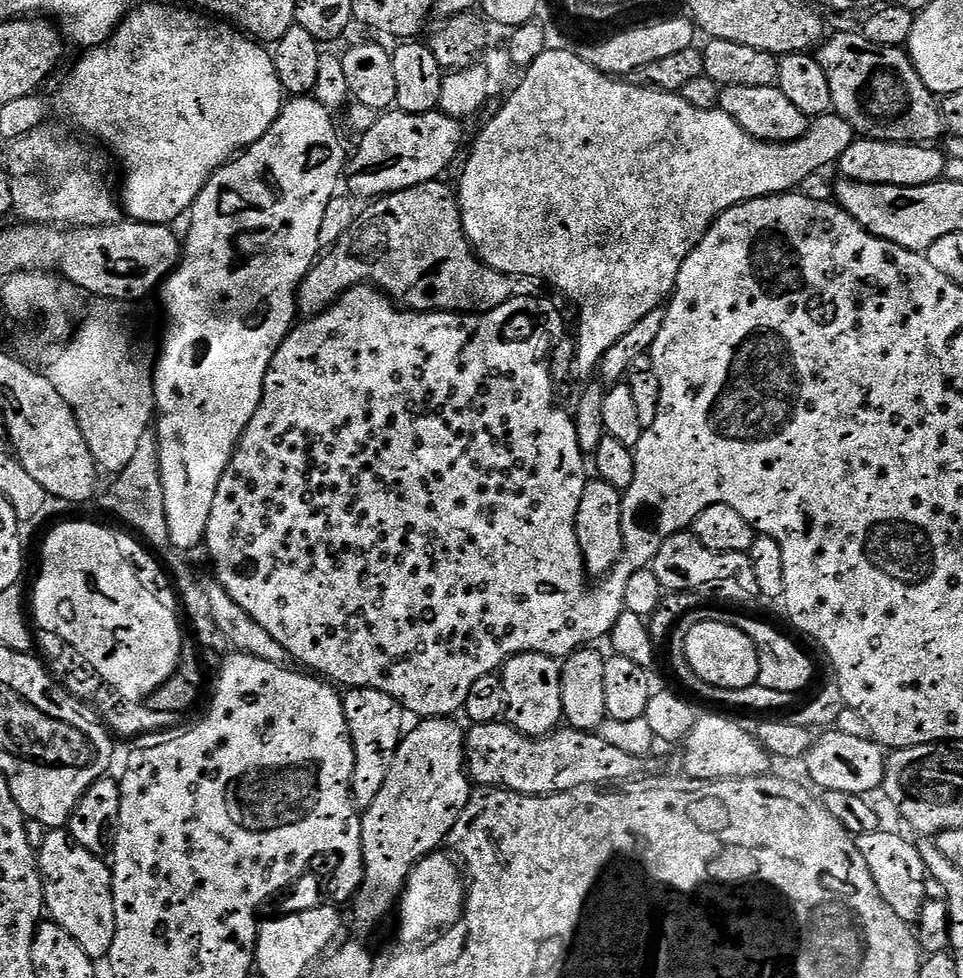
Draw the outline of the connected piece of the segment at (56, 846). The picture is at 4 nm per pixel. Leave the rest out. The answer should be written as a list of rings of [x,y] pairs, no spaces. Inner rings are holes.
[[[64,830],[47,833],[44,845],[39,845],[40,874],[44,877],[44,907],[47,915],[66,929],[86,950],[93,962],[111,957],[116,941],[116,911],[112,889],[112,869],[101,857],[90,854]]]

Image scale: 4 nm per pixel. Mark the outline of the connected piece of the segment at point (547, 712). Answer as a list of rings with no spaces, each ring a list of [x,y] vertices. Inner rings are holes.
[[[514,656],[504,663],[502,679],[508,703],[507,723],[527,736],[551,736],[564,720],[562,710],[561,661],[555,656]]]

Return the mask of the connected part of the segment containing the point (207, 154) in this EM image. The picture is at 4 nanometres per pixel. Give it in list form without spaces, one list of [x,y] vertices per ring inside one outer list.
[[[144,4],[139,8],[139,6],[133,7],[128,16],[125,17],[123,23],[120,24],[120,27],[116,29],[116,32],[112,37],[109,38],[107,44],[100,44],[97,48],[89,48],[87,51],[83,53],[84,56],[80,61],[77,62],[76,65],[72,68],[72,73],[68,76],[68,81],[65,82],[64,85],[60,88],[60,112],[65,116],[66,119],[69,120],[70,123],[73,124],[76,128],[81,128],[84,132],[89,132],[92,136],[97,136],[98,139],[101,140],[104,144],[109,144],[110,147],[113,148],[114,151],[117,152],[118,155],[121,156],[122,159],[128,163],[128,173],[124,176],[124,200],[122,196],[122,208],[126,213],[127,219],[129,221],[138,223],[138,224],[167,224],[171,225],[173,223],[172,220],[176,220],[180,215],[187,213],[193,202],[198,198],[198,194],[201,190],[206,186],[206,182],[210,179],[218,169],[224,167],[225,164],[228,163],[229,160],[240,155],[241,152],[248,149],[254,142],[258,142],[263,136],[266,135],[267,132],[271,130],[274,126],[274,122],[278,117],[280,117],[280,111],[284,109],[284,105],[286,103],[286,93],[284,88],[280,85],[280,79],[278,78],[278,70],[274,66],[274,62],[272,61],[272,52],[269,51],[263,43],[257,42],[253,37],[237,30],[231,23],[221,22],[216,18],[209,18],[207,15],[201,14],[196,10],[189,10],[187,7],[184,8],[171,8],[168,4]]]

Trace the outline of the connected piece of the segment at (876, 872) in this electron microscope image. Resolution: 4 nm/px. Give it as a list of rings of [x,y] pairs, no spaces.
[[[879,830],[874,833],[863,833],[855,837],[856,851],[860,852],[865,866],[870,872],[870,878],[878,890],[878,894],[898,914],[898,918],[909,922],[920,919],[920,907],[924,904],[924,880],[926,881],[926,869],[921,849],[915,848],[904,837],[896,832]]]

